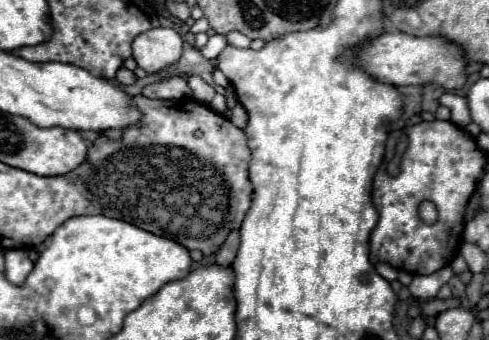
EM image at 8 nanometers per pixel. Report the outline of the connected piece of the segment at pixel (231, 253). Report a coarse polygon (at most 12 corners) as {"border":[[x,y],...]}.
{"border":[[230,231],[226,243],[216,253],[218,265],[232,265],[240,231]]}

